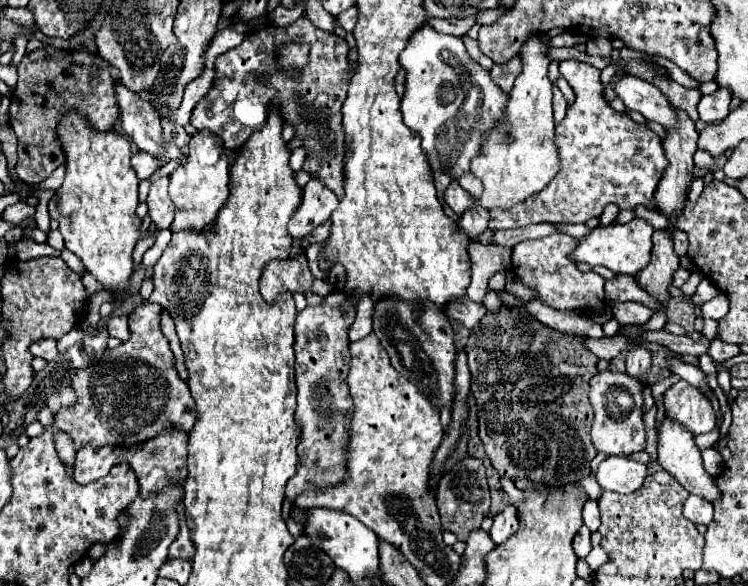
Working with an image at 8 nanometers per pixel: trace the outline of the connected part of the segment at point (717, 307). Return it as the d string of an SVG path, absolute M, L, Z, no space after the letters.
M719 293L701 307L703 318L711 318L716 321L723 319L729 311L729 300L723 293Z

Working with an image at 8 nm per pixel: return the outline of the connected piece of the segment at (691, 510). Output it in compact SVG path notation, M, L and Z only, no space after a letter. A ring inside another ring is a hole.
M690 495L684 503L684 515L692 521L692 523L702 523L702 525L708 525L712 521L712 515L714 515L714 505L698 495Z

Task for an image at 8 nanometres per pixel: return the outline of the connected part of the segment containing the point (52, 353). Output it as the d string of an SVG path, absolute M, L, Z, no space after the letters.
M54 339L36 341L36 343L32 343L30 351L32 351L34 357L42 357L46 361L54 361L58 357L58 347L56 347L56 341Z

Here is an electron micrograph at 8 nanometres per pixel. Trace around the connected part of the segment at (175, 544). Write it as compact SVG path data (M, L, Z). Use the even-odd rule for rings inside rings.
M184 501L176 503L176 513L178 513L178 525L180 525L180 533L178 537L172 541L170 549L168 549L168 559L186 559L190 561L196 553L196 547L192 545L192 537L190 537L190 529L186 525L186 513L184 513Z

